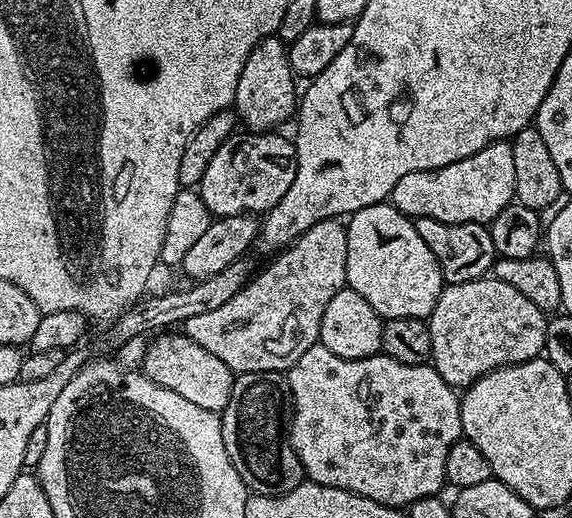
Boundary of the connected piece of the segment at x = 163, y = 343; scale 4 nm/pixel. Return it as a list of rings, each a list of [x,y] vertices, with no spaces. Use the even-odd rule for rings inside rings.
[[[182,333],[157,334],[148,344],[142,373],[162,389],[170,389],[202,409],[219,413],[230,401],[234,378],[232,370],[222,365],[214,353],[206,353],[202,345],[194,345],[194,341]]]

